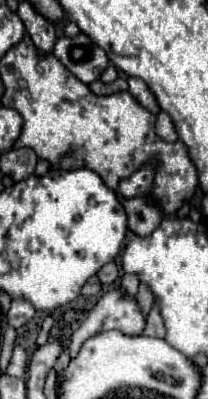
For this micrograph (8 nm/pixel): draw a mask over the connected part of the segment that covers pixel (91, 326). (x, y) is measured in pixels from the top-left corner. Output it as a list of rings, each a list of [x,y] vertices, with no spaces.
[[[114,288],[98,300],[94,310],[90,310],[84,322],[74,330],[68,346],[70,358],[74,358],[82,342],[86,342],[86,338],[92,338],[94,334],[100,334],[104,330],[120,330],[122,334],[134,336],[142,334],[144,324],[146,320],[138,308],[138,302],[124,298],[120,288]]]

